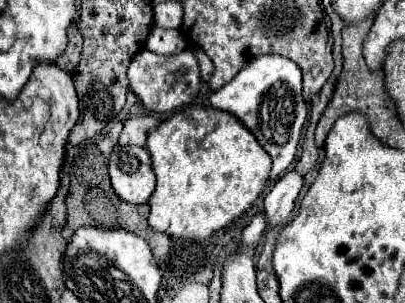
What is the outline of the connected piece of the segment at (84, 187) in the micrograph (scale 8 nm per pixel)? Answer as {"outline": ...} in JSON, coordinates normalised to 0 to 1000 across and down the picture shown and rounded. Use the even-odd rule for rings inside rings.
{"outline":[[[230,465],[205,472],[190,492],[180,551],[175,551],[175,624],[170,644],[160,657],[165,677],[165,743],[156,749],[156,782],[160,795],[175,795],[180,769],[195,749],[210,743],[240,743],[244,756],[319,756],[323,769],[338,769],[348,789],[358,789],[383,842],[383,855],[407,875],[417,842],[422,842],[422,789],[407,769],[383,769],[378,756],[368,756],[363,743],[363,710],[368,710],[368,677],[323,677],[299,663],[284,637],[279,617],[269,604],[269,578],[264,578],[264,525],[259,512],[240,492],[240,479]]]}

